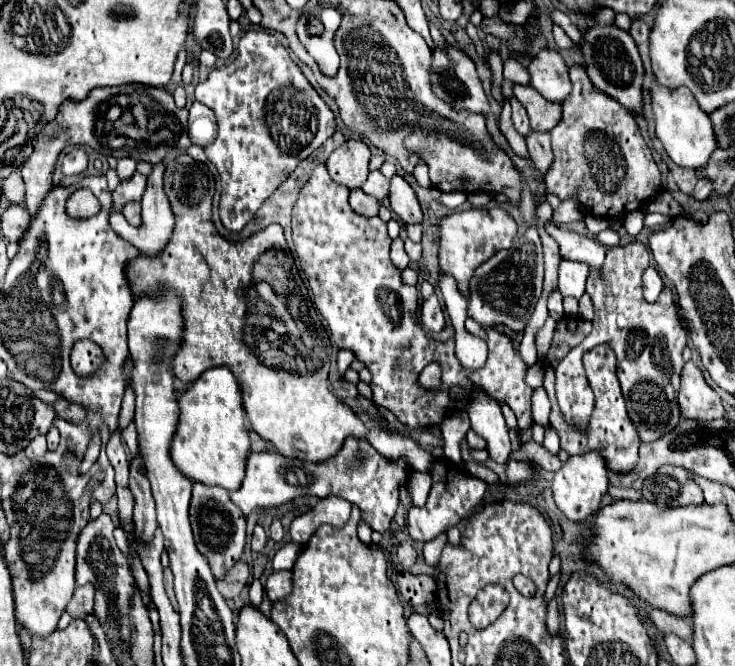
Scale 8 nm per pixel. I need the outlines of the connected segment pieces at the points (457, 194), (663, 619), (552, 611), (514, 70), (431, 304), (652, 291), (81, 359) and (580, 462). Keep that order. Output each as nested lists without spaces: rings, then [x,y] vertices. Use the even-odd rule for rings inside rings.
[[[450,191],[450,193],[442,193],[440,203],[448,209],[456,209],[466,201],[466,193],[464,191]]]
[[[652,609],[650,611],[650,619],[654,621],[654,625],[664,631],[664,633],[674,633],[674,635],[680,635],[684,641],[690,641],[692,639],[692,625],[690,621],[682,619],[682,617],[676,617],[676,615],[670,615],[666,611],[660,611],[660,609]]]
[[[552,599],[552,601],[548,603],[548,631],[550,631],[550,633],[560,631],[560,623],[562,623],[562,615],[560,615],[560,611],[558,611],[556,599]]]
[[[508,59],[504,63],[504,77],[516,85],[530,85],[528,69],[524,65],[520,65],[516,59]]]
[[[436,295],[428,297],[422,303],[420,311],[422,311],[422,325],[426,329],[430,329],[430,331],[442,331],[444,329],[444,313],[442,313],[442,307],[440,307]]]
[[[646,267],[644,269],[644,297],[648,301],[656,301],[660,291],[662,291],[662,277],[658,275],[658,271],[654,267]]]
[[[80,339],[72,349],[72,367],[82,377],[92,375],[92,371],[96,371],[102,365],[102,361],[102,349],[90,339]]]
[[[584,453],[570,457],[552,479],[552,495],[558,505],[558,509],[574,523],[582,523],[588,517],[592,517],[598,511],[600,499],[606,495],[608,489],[608,469],[604,467],[604,461],[596,453]]]

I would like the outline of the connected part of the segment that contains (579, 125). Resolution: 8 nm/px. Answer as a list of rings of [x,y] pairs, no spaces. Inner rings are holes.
[[[570,67],[570,79],[572,95],[562,103],[562,121],[550,133],[556,159],[546,173],[548,191],[560,199],[578,193],[584,209],[602,217],[622,217],[642,209],[660,191],[662,179],[632,113],[596,89],[582,67]]]

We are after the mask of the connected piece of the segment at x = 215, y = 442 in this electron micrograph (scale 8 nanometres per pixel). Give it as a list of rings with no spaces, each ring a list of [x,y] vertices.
[[[226,367],[204,371],[188,391],[178,397],[180,423],[172,441],[172,459],[176,467],[204,485],[218,485],[236,491],[242,485],[246,459],[250,455],[250,435],[246,427],[246,413],[242,407],[240,387]]]

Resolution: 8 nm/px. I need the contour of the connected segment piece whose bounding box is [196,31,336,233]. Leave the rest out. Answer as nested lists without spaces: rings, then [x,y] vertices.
[[[246,31],[238,43],[238,55],[222,69],[214,69],[204,81],[196,85],[196,101],[210,107],[216,115],[218,135],[204,153],[216,165],[222,179],[220,221],[232,231],[240,233],[244,225],[256,215],[262,203],[288,179],[296,165],[314,153],[336,129],[334,113],[308,85],[298,65],[290,59],[286,47],[268,31]]]

